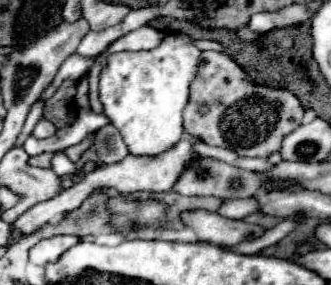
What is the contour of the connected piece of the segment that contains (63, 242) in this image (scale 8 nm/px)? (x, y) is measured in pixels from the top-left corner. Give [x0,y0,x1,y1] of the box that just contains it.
[30,237,80,265]

